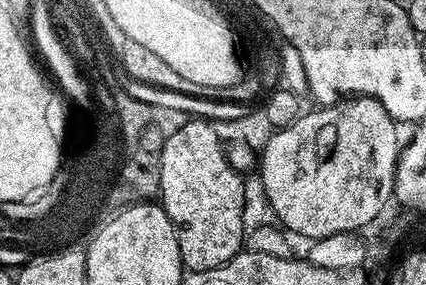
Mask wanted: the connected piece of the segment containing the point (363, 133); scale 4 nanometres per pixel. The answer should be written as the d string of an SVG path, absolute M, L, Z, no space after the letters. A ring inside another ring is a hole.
M346 96L332 106L313 108L310 114L302 113L290 123L284 131L282 140L280 133L270 133L265 147L259 150L259 170L261 166L261 186L265 189L265 198L273 209L276 221L282 227L297 226L297 234L301 238L316 240L335 236L336 234L353 234L360 226L368 222L376 223L378 214L386 209L393 193L393 176L399 157L399 141L397 142L398 123L374 98ZM281 154L293 161L293 171L289 178L281 178Z

